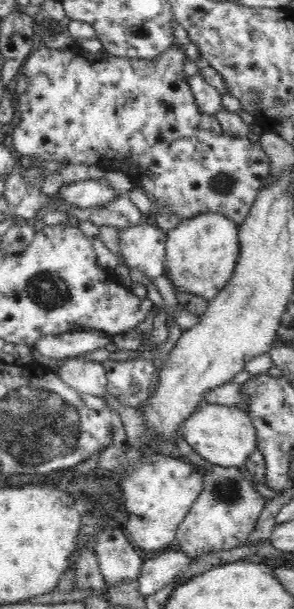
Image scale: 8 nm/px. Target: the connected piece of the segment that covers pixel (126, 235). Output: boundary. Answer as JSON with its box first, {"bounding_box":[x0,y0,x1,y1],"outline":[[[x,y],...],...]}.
{"bounding_box":[119,221,167,280],"outline":[[[145,221],[120,229],[119,251],[124,257],[127,267],[138,269],[151,280],[165,274],[167,234],[158,226],[146,224]]]}

